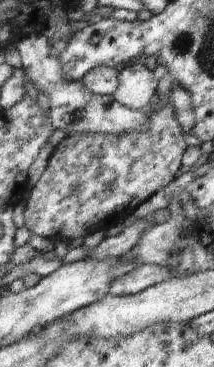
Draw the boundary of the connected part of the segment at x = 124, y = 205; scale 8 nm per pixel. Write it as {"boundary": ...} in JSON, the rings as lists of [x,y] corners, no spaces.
{"boundary":[[[156,96],[154,100],[156,100],[156,106],[147,112],[152,115],[151,123],[148,124],[148,127],[145,127],[144,130],[128,132],[128,134],[122,134],[122,136],[118,136],[118,134],[74,134],[74,136],[67,135],[61,140],[61,143],[53,149],[48,159],[46,169],[26,199],[24,224],[32,235],[40,235],[49,240],[71,241],[74,240],[74,238],[84,238],[88,236],[88,234],[94,234],[94,232],[98,232],[98,230],[110,230],[110,228],[122,224],[126,218],[133,216],[133,212],[143,202],[150,200],[157,192],[164,190],[174,178],[179,176],[178,172],[184,169],[182,160],[189,145],[186,144],[186,140],[184,140],[182,126],[180,126],[178,120],[176,120],[174,108],[171,103],[169,103],[168,96]]]}

